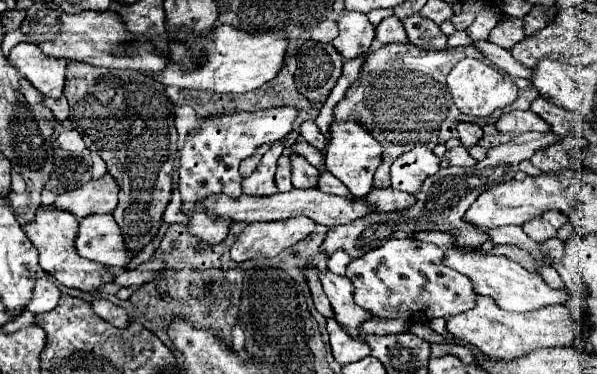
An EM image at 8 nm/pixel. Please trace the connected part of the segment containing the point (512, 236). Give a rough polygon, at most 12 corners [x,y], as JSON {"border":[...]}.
{"border":[[520,226],[475,227],[490,234],[494,244],[516,244],[536,260],[552,260],[542,254],[540,244],[530,240]]}

